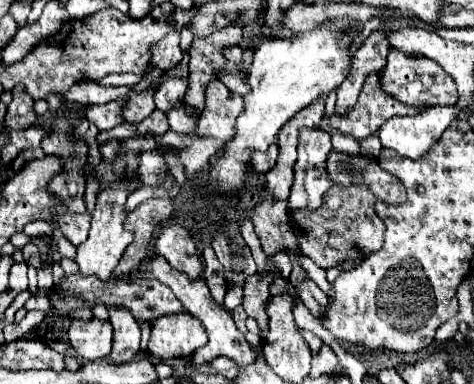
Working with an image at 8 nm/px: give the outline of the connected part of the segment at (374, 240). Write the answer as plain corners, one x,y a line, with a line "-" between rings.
362,185
332,187
324,197
324,205
318,211
300,211
294,215
292,227
300,239
302,253
324,271
344,261
370,255
378,251
384,241
384,223
374,213
374,195

